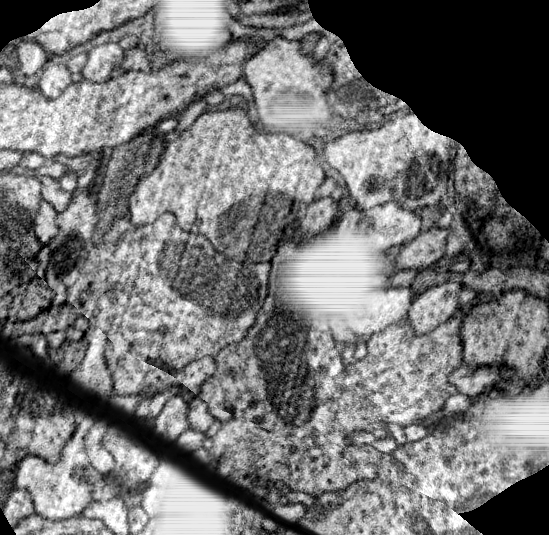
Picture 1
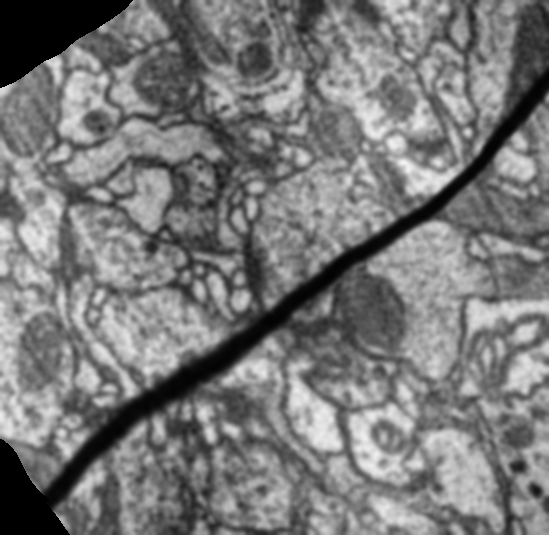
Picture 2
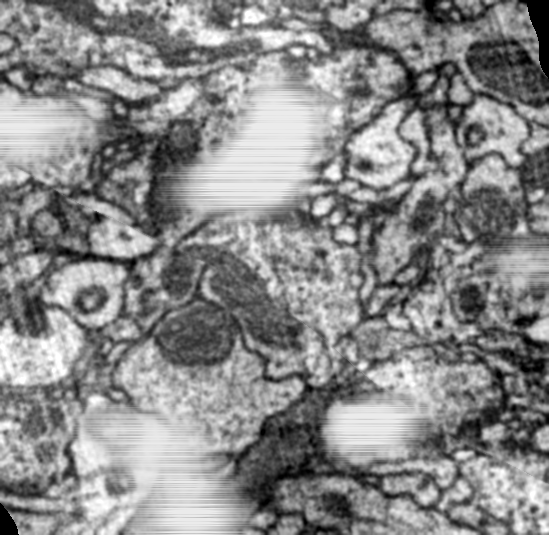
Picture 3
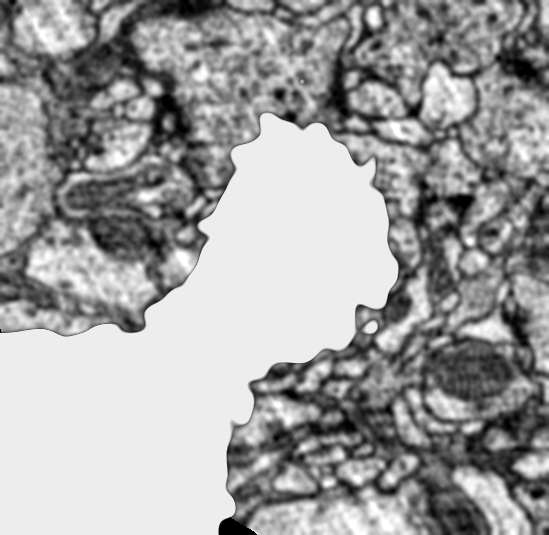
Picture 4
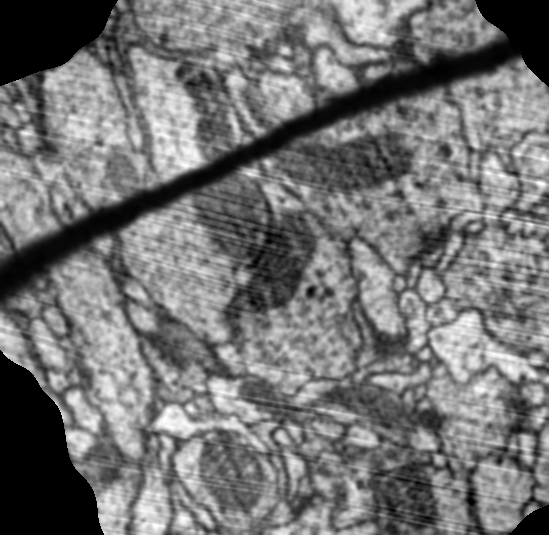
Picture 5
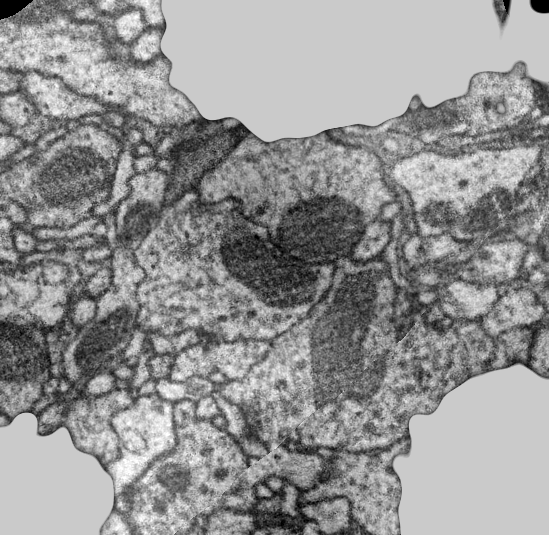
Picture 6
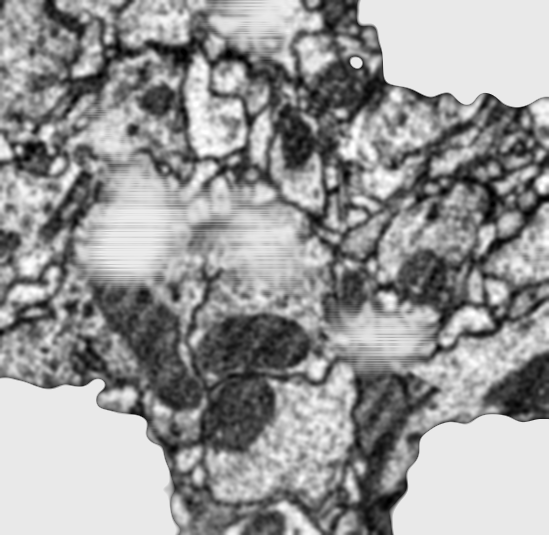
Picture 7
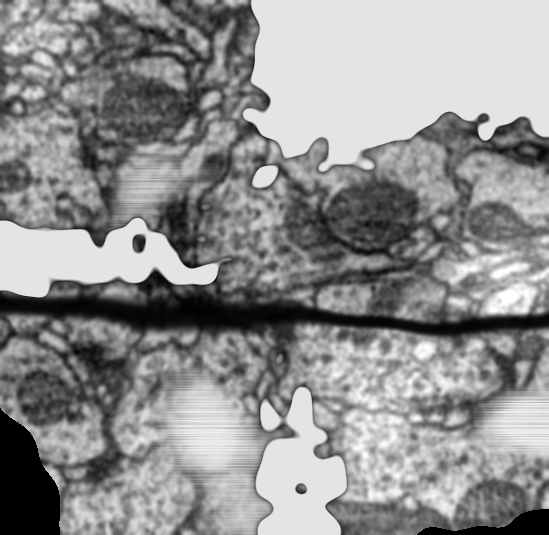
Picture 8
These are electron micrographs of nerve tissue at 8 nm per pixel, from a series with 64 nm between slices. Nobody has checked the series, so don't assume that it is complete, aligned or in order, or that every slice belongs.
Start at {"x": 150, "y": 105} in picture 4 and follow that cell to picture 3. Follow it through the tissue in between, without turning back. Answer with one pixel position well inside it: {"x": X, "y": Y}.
{"x": 115, "y": 236}

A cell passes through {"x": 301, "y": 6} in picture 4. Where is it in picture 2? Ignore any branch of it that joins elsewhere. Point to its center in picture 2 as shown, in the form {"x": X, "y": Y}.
{"x": 119, "y": 254}

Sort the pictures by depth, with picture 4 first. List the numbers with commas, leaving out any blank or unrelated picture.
4, 8, 5, 6, 1, 7, 3, 2

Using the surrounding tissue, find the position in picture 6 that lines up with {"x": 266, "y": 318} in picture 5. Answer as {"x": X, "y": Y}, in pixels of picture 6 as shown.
{"x": 213, "y": 245}

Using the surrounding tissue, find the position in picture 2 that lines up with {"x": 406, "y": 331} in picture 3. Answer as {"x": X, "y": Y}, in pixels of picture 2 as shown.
{"x": 309, "y": 110}

